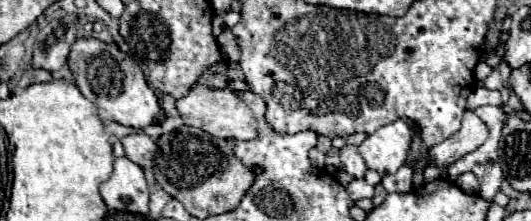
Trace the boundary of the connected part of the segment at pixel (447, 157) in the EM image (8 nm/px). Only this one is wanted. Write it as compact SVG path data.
M467 110L463 114L459 132L429 150L429 164L449 166L459 158L467 156L469 152L475 152L487 140L487 136L489 136L487 124L479 116L475 116L471 110Z

